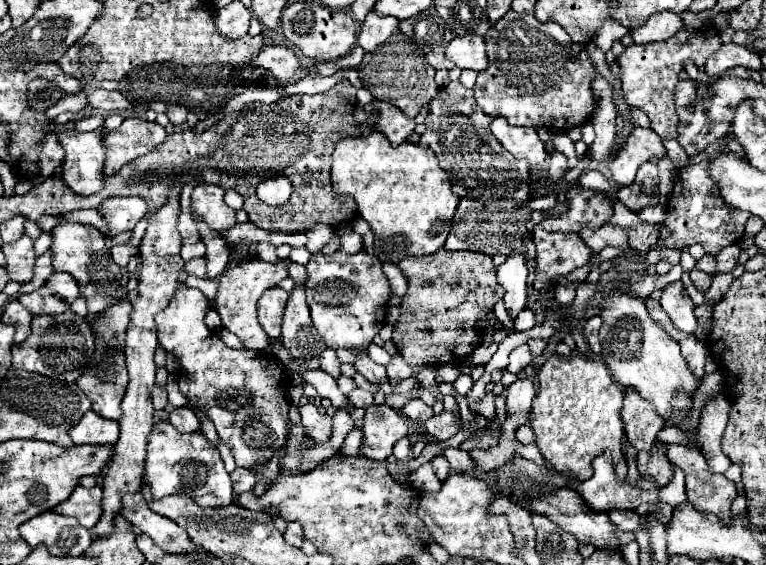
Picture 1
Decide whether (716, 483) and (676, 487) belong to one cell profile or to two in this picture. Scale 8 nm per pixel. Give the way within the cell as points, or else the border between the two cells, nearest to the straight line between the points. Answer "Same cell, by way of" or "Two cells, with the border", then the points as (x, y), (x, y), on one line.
Two cells, with the border (674, 466), (677, 466), (679, 467), (679, 469), (683, 470), (686, 485), (687, 502)

